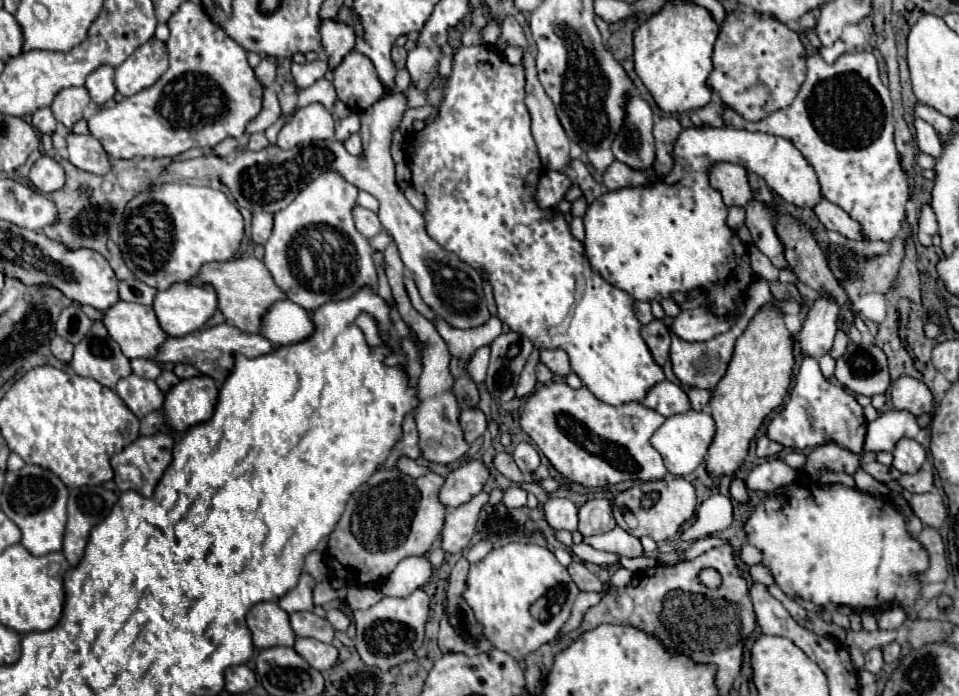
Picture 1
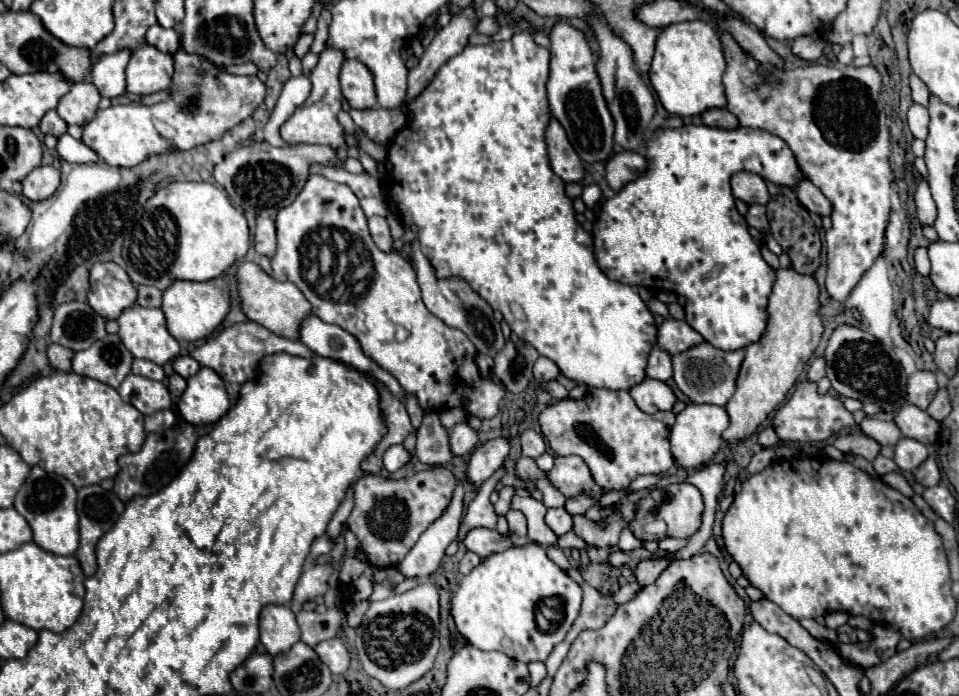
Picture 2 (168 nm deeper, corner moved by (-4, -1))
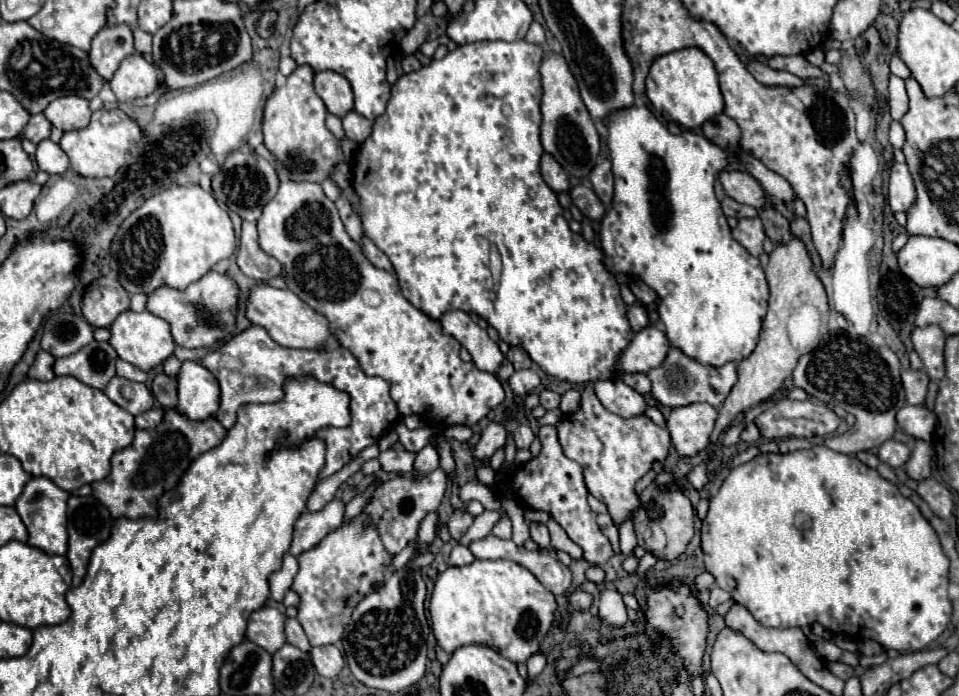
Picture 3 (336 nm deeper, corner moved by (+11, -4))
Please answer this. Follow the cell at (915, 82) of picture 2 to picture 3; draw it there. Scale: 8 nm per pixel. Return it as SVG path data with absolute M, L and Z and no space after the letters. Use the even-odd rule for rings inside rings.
M893 55L893 59L891 59L891 73L897 75L897 77L901 77L901 79L909 79L911 77L907 65L897 55Z

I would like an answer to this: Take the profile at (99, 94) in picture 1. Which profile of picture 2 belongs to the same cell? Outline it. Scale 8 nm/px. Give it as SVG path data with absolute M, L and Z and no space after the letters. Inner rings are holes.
M118 50L114 54L102 54L92 68L92 84L106 98L118 98L126 90L124 70L130 60L130 50Z

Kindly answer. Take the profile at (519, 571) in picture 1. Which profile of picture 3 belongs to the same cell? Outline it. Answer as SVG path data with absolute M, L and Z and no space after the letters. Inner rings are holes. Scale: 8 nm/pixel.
M475 559L465 567L449 567L439 573L429 603L435 639L447 653L463 645L483 645L497 649L497 653L513 663L525 663L539 651L545 635L557 621L555 609L555 595L529 569L509 559ZM491 619L497 619L501 627L491 627Z

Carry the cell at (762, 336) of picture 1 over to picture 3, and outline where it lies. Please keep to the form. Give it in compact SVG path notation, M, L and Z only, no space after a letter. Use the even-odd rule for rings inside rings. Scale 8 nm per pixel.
M793 237L789 245L777 245L769 255L769 265L765 269L769 281L769 309L763 321L761 337L757 347L749 357L737 363L737 383L723 401L719 409L719 419L715 423L710 442L716 444L723 431L737 419L745 409L765 401L777 389L783 387L785 379L791 377L797 359L811 353L821 339L828 333L831 315L825 289L817 275L813 273L811 259L805 251L805 245Z

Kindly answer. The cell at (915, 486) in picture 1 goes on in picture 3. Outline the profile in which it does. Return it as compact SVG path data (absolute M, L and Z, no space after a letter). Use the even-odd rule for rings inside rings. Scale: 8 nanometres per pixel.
M917 441L911 453L911 459L905 463L905 473L915 479L923 481L931 475L931 447L925 441Z

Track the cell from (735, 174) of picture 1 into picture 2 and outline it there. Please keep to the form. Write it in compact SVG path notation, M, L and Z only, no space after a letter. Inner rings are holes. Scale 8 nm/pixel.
M736 172L732 176L732 192L746 204L766 204L770 198L764 178L754 172Z

